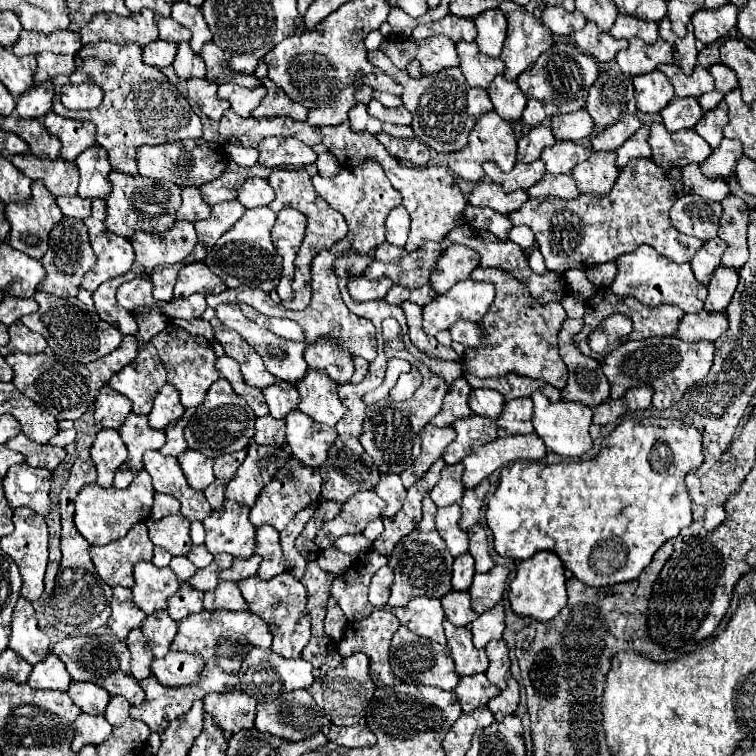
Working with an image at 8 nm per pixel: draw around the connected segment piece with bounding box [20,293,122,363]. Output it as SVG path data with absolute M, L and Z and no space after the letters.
M36 293L36 301L40 303L40 309L28 317L20 317L20 321L36 333L42 333L44 339L48 341L48 347L58 355L58 357L72 357L78 363L90 363L96 361L114 349L120 347L122 343L122 333L102 321L96 311L84 311L84 305L76 301L64 301L58 299L50 293Z

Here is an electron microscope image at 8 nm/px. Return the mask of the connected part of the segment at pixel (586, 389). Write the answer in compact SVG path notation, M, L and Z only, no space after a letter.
M566 319L558 331L560 357L568 367L568 381L562 389L564 401L578 401L588 407L596 407L610 397L610 385L604 377L600 363L582 355L568 337L568 325L582 325L582 319Z

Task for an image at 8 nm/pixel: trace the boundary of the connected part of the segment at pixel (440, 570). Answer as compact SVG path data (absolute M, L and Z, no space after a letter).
M424 497L424 519L418 523L418 527L402 537L396 543L394 553L388 555L388 567L394 571L394 583L392 583L392 593L388 599L390 607L404 607L410 599L426 595L426 597L444 597L446 593L450 593L452 585L450 585L450 577L452 577L452 555L448 553L444 539L438 535L436 527L434 527L434 513L436 513L436 505L434 501L430 501L430 497Z

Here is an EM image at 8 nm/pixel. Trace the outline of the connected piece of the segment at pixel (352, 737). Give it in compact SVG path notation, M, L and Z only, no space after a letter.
M328 725L322 731L330 741L344 747L372 747L376 743L376 735L366 725L350 725L350 727Z

